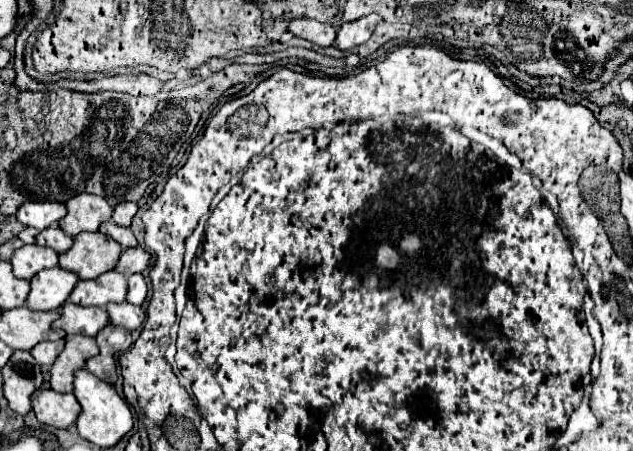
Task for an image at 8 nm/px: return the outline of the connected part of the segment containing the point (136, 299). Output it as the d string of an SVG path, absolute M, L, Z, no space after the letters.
M132 274L128 278L128 296L126 296L126 300L130 304L142 304L144 298L146 298L146 292L148 292L148 288L146 288L146 282L144 282L142 274Z

